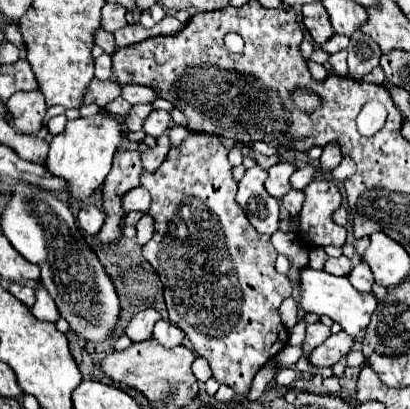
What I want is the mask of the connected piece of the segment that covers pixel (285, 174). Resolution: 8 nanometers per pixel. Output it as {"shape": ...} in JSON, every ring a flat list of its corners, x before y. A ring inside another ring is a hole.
{"shape":[[279,162,275,166,271,166,267,170,267,180,265,180,265,188,271,196,275,196,277,200,283,198,291,188,289,188,289,176,295,172,295,166,289,162]]}

